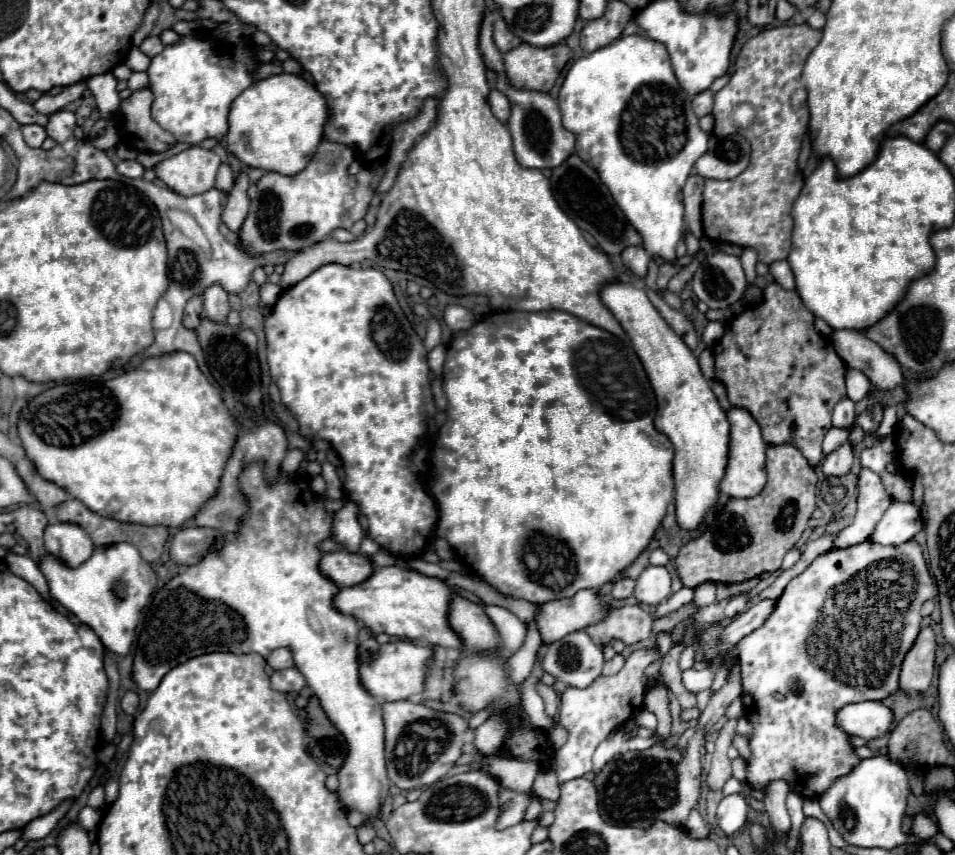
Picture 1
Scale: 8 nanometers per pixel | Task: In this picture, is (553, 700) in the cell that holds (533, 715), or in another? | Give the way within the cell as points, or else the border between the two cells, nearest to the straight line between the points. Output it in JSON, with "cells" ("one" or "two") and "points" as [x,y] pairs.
{"cells":"two","points":[[542,682],[537,686],[537,690],[540,694],[540,697],[542,697],[542,699],[544,700],[545,712],[550,717],[556,717]]}

